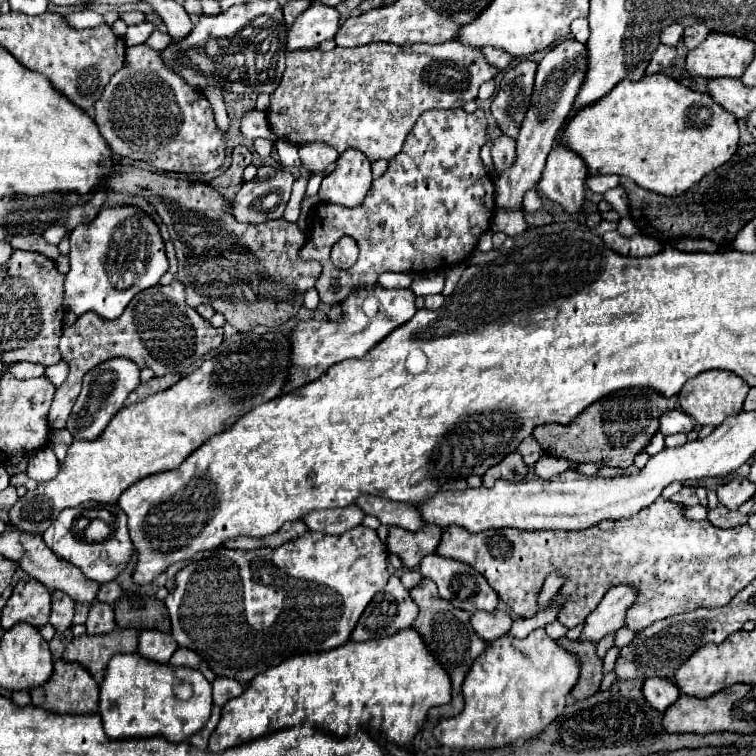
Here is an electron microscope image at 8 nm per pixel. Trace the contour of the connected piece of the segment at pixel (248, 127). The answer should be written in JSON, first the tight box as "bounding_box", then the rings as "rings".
{"bounding_box":[242,111,278,141],"rings":[[[248,111],[242,119],[242,135],[250,141],[258,139],[258,137],[264,137],[264,139],[272,139],[276,141],[278,137],[274,137],[274,133],[270,133],[270,125],[266,125],[266,113],[262,111]]]}

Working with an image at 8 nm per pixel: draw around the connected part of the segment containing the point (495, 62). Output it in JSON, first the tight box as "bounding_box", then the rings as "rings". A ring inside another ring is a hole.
{"bounding_box":[482,47,512,71],"rings":[[[484,47],[482,53],[484,53],[486,63],[492,65],[492,67],[496,67],[496,69],[500,69],[500,71],[506,69],[508,63],[512,61],[512,57],[510,57],[508,53],[502,53],[502,49],[490,49],[490,47]]]}

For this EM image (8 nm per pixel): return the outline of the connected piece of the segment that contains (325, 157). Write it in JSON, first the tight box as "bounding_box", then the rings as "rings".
{"bounding_box":[300,145,338,175],"rings":[[[304,145],[304,147],[300,147],[302,167],[310,175],[316,175],[316,173],[330,169],[336,159],[338,159],[338,151],[330,149],[328,145]]]}

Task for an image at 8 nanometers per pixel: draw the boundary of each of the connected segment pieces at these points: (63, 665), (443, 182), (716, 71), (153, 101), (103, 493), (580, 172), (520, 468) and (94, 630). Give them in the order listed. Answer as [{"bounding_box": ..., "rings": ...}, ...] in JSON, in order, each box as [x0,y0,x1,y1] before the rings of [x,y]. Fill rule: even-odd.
[{"bounding_box":[30,661,100,715],"rings":[[[56,661],[54,663],[54,673],[50,677],[50,681],[42,687],[36,687],[30,691],[32,695],[32,705],[46,709],[50,713],[58,713],[58,715],[94,715],[98,713],[98,705],[100,705],[100,687],[98,683],[92,679],[92,675],[82,667],[82,665],[74,665],[68,661]]]},{"bounding_box":[298,109,494,305],"rings":[[[432,109],[430,113],[422,113],[422,117],[416,121],[414,129],[404,141],[402,151],[390,159],[390,167],[386,173],[376,179],[364,199],[358,207],[340,207],[340,205],[326,205],[318,203],[312,211],[310,219],[310,233],[306,237],[306,243],[298,251],[298,257],[302,261],[318,261],[324,271],[316,281],[316,289],[320,293],[320,301],[328,305],[340,305],[344,303],[354,289],[376,285],[378,277],[384,271],[426,271],[426,269],[450,269],[452,265],[464,261],[466,255],[472,253],[472,249],[478,245],[480,237],[488,231],[488,221],[494,215],[494,183],[490,181],[488,187],[488,173],[480,161],[480,147],[486,143],[486,129],[488,121],[482,109],[474,113],[466,113],[464,109],[446,109],[438,111]],[[340,237],[352,237],[358,243],[360,255],[354,267],[350,269],[336,269],[330,259],[330,249]],[[338,279],[340,287],[334,293],[330,289],[330,283]]]},{"bounding_box":[686,33,754,79],"rings":[[[710,33],[702,45],[692,49],[686,57],[686,71],[694,77],[704,77],[704,79],[720,79],[720,77],[732,77],[740,79],[746,67],[750,65],[754,57],[754,43],[740,39],[740,37],[730,37],[722,33]]]},{"bounding_box":[94,45,226,173],"rings":[[[146,45],[126,49],[126,67],[114,73],[94,103],[94,111],[102,137],[118,157],[146,161],[158,171],[176,173],[208,173],[224,163],[226,141],[214,125],[208,99],[170,73],[158,61],[158,51]]]},{"bounding_box":[8,331,290,527],"rings":[[[282,331],[248,335],[210,361],[204,361],[200,369],[182,377],[170,389],[130,407],[122,407],[102,437],[94,441],[74,441],[70,445],[66,459],[60,463],[58,477],[40,483],[36,491],[28,491],[20,497],[8,511],[10,523],[20,527],[24,519],[34,523],[54,521],[62,509],[86,501],[114,505],[136,481],[178,469],[208,437],[224,431],[256,405],[284,395],[290,349],[290,339],[282,337]],[[246,403],[252,407],[246,407]]]},{"bounding_box":[540,147,586,215],"rings":[[[554,147],[540,179],[540,191],[548,199],[560,203],[566,213],[574,215],[584,207],[586,177],[586,165],[582,165],[582,159],[576,153]]]},{"bounding_box":[482,453,528,487],"rings":[[[510,453],[510,455],[506,455],[498,465],[490,467],[490,469],[484,473],[482,485],[484,485],[484,487],[492,487],[498,479],[522,481],[526,473],[528,473],[528,467],[524,465],[522,457],[520,457],[518,453]]]},{"bounding_box":[86,603,114,635],"rings":[[[94,603],[90,613],[88,613],[88,621],[86,621],[86,629],[90,635],[104,635],[110,633],[114,629],[114,609],[106,603]]]}]

